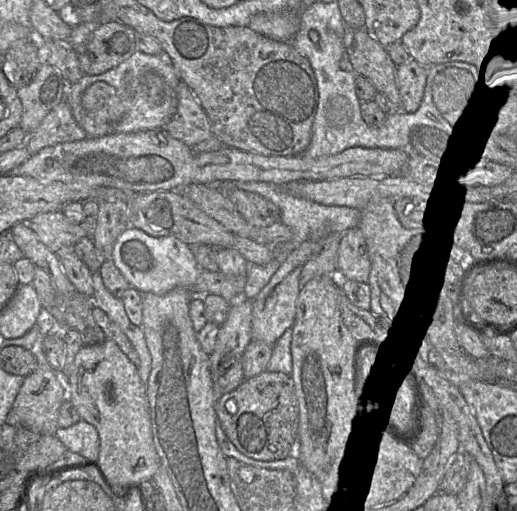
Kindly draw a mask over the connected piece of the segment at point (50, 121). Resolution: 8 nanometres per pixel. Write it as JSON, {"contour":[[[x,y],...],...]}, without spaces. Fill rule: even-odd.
{"contour":[[[66,100],[55,106],[39,127],[29,135],[25,146],[30,156],[45,147],[59,143],[80,141],[87,138],[85,130],[76,122]]]}

